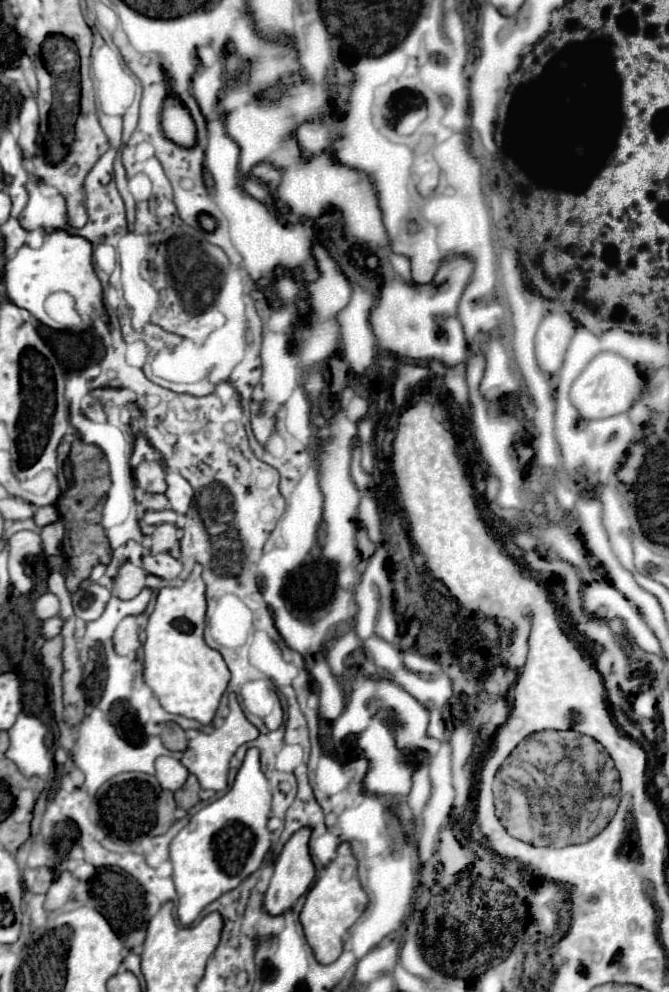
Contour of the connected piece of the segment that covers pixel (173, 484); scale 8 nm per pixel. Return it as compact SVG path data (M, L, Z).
M168 472L166 474L166 482L168 482L166 498L170 500L170 508L180 512L180 514L186 514L190 504L192 504L192 496L194 496L192 486L178 472Z

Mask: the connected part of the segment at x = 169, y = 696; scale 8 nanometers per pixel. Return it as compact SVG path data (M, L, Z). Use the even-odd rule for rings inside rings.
M196 564L190 578L182 586L162 588L158 592L156 606L146 630L138 630L140 648L126 656L134 662L134 684L136 674L140 672L142 680L146 680L166 712L198 720L202 726L206 726L212 722L220 698L226 692L230 670L222 654L204 642L206 584L200 574L202 566Z

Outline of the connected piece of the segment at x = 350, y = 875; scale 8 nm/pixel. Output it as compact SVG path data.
M340 844L336 858L320 872L314 886L306 894L306 902L300 912L300 922L304 928L306 940L320 964L330 964L342 954L344 934L362 916L362 912L368 906L368 896L358 882L356 868L358 868L358 862L350 850L350 844Z

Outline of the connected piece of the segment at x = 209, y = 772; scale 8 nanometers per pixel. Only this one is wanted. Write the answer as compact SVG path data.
M230 694L228 698L230 698L230 716L224 720L224 724L220 728L216 728L212 734L198 734L194 740L190 740L190 744L182 756L182 764L190 770L190 774L194 774L198 778L198 782L204 790L214 790L214 792L226 790L230 758L242 744L256 740L260 734L258 728L244 716L236 694Z

